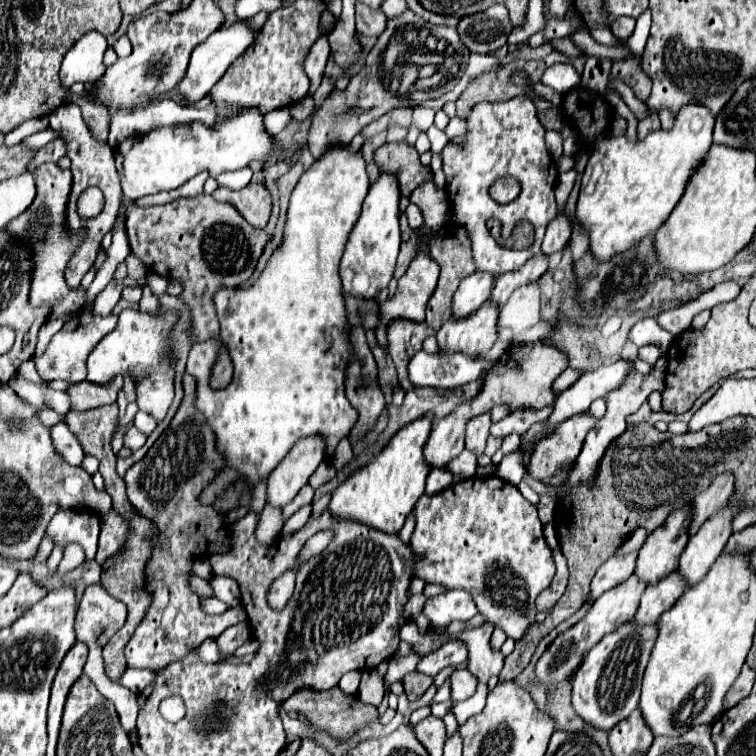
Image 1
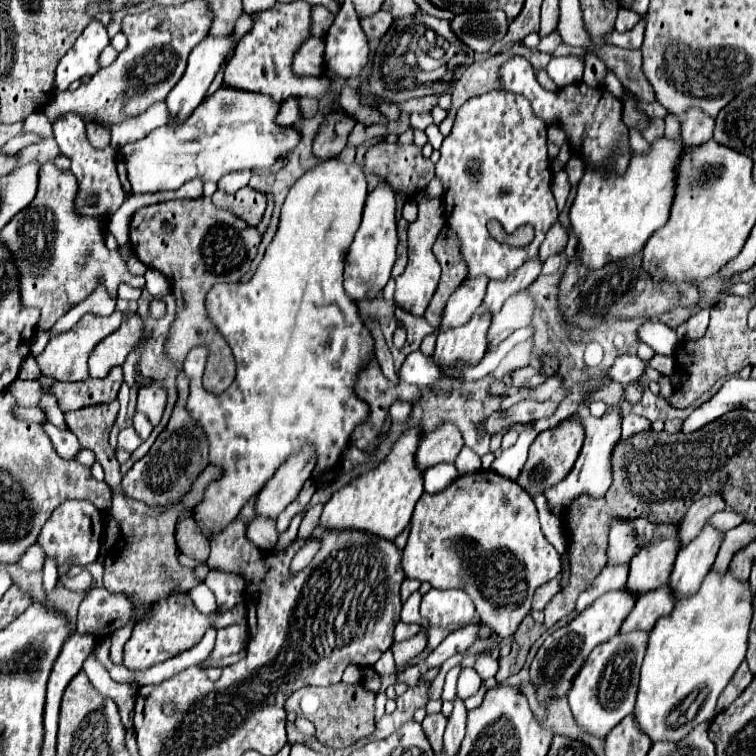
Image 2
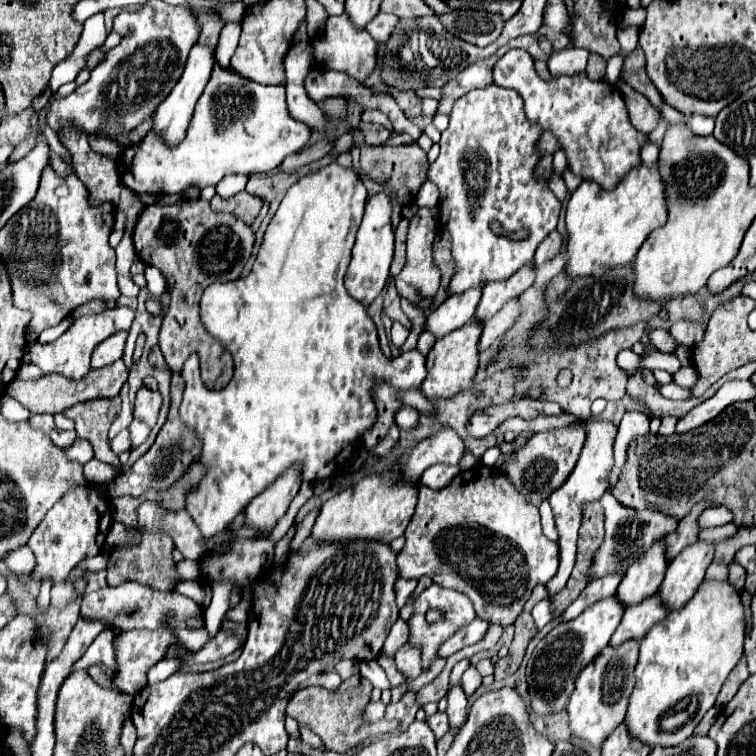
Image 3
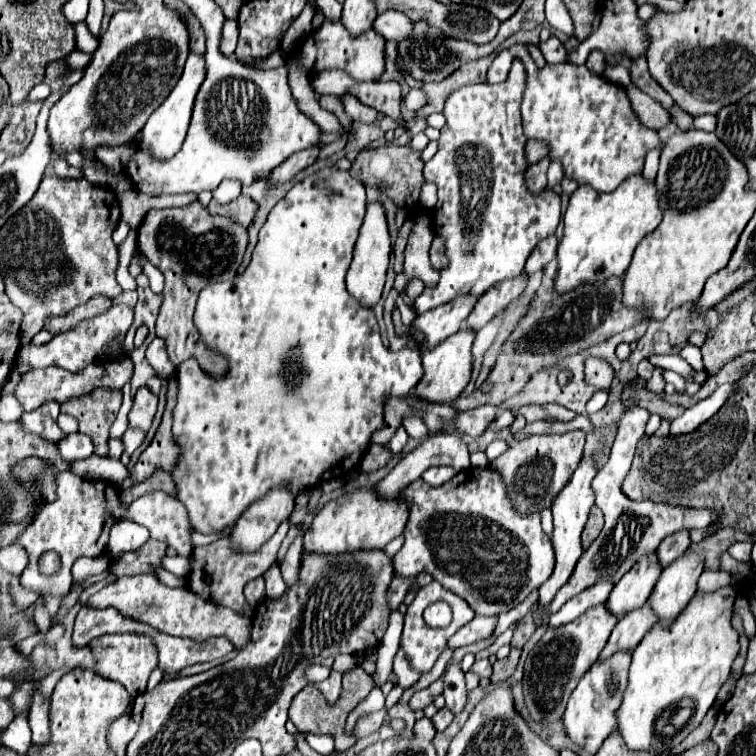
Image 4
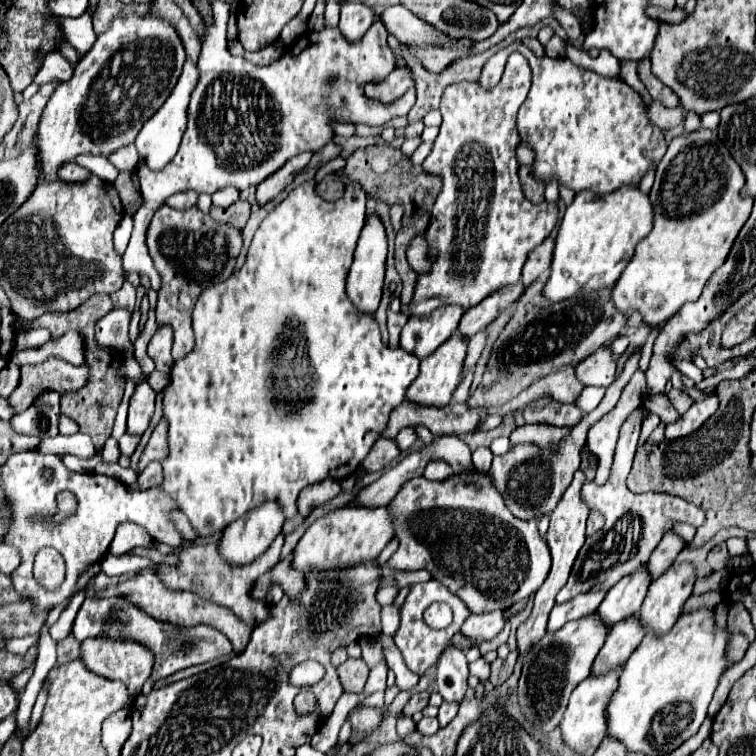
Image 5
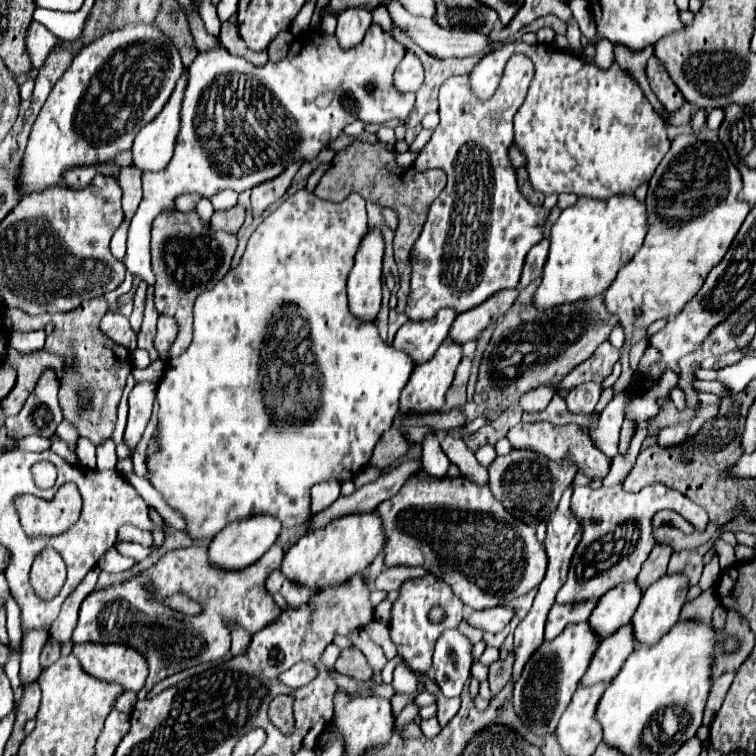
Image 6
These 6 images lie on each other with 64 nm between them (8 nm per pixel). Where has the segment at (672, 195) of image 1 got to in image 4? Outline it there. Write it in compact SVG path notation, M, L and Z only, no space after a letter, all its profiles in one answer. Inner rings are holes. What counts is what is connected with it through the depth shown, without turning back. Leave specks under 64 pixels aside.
M704 114L704 116L696 116L694 118L694 126L706 132L714 132L716 130L716 116L712 114ZM632 176L624 180L624 184L620 184L620 188L610 194L598 194L592 192L592 188L588 186L578 186L578 190L570 196L570 204L564 214L564 234L558 242L558 254L556 254L558 270L554 276L554 292L562 296L582 284L594 284L608 280L612 276L622 276L632 260L636 244L658 224L660 224L660 208L656 186L648 184L642 176Z

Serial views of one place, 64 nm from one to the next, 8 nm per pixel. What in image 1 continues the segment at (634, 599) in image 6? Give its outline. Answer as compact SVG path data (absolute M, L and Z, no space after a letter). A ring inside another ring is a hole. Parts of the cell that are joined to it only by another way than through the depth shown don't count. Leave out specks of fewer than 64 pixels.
M690 504L672 512L672 516L648 536L638 552L634 576L652 586L676 570L680 552L688 542L688 516Z

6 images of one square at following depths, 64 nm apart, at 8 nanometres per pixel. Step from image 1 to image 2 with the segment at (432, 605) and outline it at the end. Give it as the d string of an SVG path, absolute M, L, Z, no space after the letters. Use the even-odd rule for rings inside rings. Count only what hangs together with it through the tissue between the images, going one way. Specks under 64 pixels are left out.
M430 588L422 596L420 614L430 620L430 626L448 628L452 624L470 624L474 616L474 604L464 590L438 590Z

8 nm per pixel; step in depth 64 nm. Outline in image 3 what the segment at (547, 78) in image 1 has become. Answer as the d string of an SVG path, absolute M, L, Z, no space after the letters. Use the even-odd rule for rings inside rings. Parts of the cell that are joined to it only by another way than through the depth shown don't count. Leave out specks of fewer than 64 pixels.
M566 48L548 60L548 68L552 74L572 74L572 72L582 72L586 68L586 58L588 58L586 48Z

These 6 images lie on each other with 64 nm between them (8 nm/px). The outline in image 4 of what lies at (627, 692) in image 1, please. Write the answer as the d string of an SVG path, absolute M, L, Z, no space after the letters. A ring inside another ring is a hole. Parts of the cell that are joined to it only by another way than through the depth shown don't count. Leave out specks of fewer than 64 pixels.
M618 652L618 656L612 656L612 660L606 660L604 664L600 662L592 664L588 674L584 674L584 678L578 682L576 690L572 692L568 700L564 720L562 720L564 730L574 744L582 746L590 754L594 754L600 748L600 744L616 726L614 712L620 706L620 696L626 684L628 664L630 664L630 652Z

